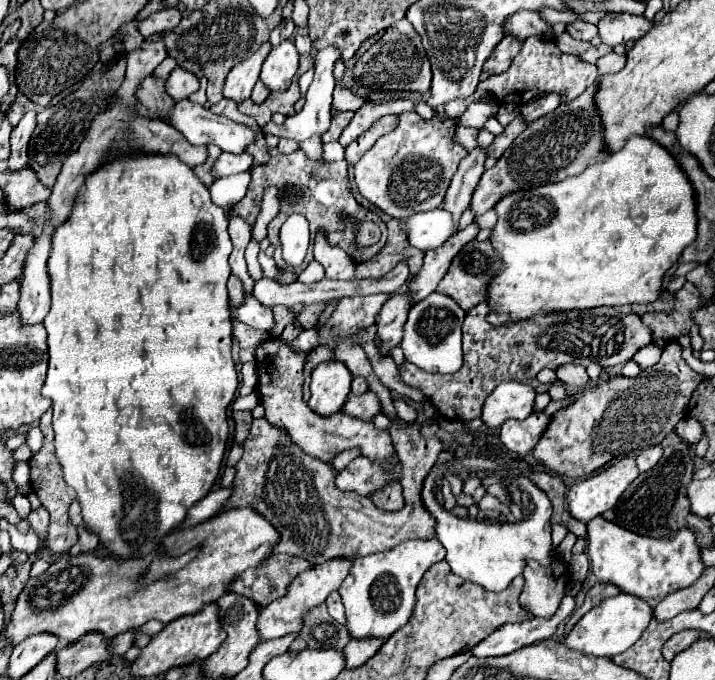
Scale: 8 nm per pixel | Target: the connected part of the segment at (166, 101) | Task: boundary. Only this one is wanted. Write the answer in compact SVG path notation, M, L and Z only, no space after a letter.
M152 75L146 77L138 91L136 91L136 97L138 101L146 107L146 109L152 109L154 113L160 113L160 119L164 123L168 123L168 109L172 109L174 105L174 99L166 93L164 89L164 81L162 79L154 79Z

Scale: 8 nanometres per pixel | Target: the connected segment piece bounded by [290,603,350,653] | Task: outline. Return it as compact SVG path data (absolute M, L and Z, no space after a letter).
M326 605L314 607L304 617L304 627L298 633L296 641L290 645L290 651L298 653L304 649L344 649L344 645L350 641L350 633L344 625L338 621L332 621L332 617L326 611Z

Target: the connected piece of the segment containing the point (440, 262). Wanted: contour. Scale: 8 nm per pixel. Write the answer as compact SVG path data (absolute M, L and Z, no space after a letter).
M470 223L466 229L458 231L454 237L450 237L442 247L432 249L426 253L424 257L424 267L422 271L412 279L410 283L410 291L412 291L412 301L422 301L424 297L428 297L430 293L436 291L440 279L444 277L444 273L448 273L452 259L456 257L456 253L472 239L476 239L476 235L480 233L480 227L476 223Z

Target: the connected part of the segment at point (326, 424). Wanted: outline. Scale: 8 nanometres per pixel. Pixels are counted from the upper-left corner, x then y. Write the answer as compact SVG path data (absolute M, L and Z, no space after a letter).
M270 337L264 345L256 349L258 363L258 393L262 397L262 405L266 409L266 417L272 425L286 427L292 441L304 449L304 453L318 457L322 461L332 461L332 457L344 449L362 449L362 455L370 461L392 461L396 457L396 449L392 445L392 437L388 429L376 429L372 423L360 421L356 417L332 415L320 417L302 401L302 365L306 361L306 353L296 353L288 345L284 345L278 337Z

